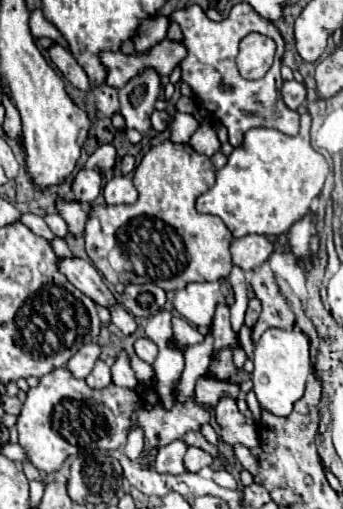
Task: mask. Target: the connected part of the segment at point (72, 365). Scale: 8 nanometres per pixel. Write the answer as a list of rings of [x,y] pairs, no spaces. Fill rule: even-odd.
[[[90,342],[86,344],[84,348],[80,348],[70,360],[68,360],[68,370],[72,370],[72,374],[76,378],[86,378],[90,372],[92,372],[92,366],[94,362],[98,360],[100,356],[100,344],[96,342]]]

